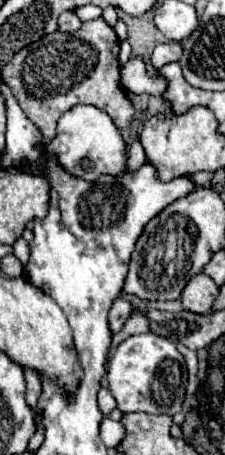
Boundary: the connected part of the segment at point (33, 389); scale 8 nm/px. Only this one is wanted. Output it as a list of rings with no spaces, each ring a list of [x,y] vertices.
[[[25,367],[25,383],[27,383],[27,401],[35,409],[41,395],[41,381],[39,381],[39,375],[29,367]]]

